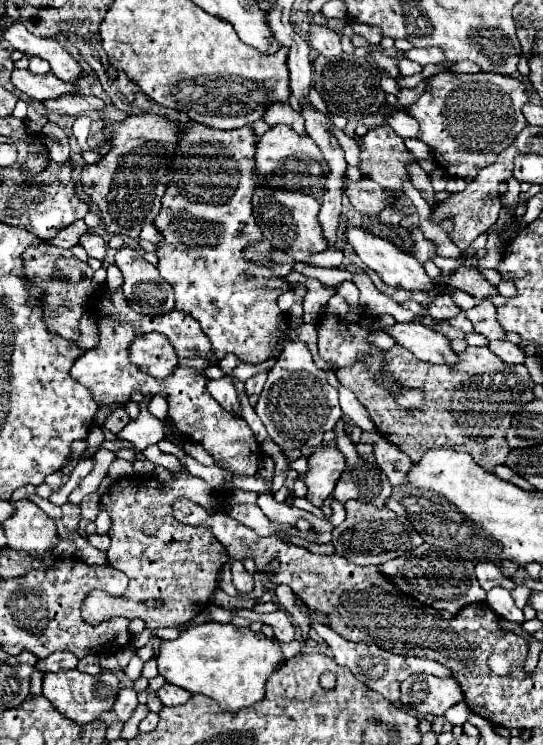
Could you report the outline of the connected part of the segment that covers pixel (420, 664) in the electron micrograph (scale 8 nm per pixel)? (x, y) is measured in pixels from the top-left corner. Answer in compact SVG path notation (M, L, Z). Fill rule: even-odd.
M297 597L297 607L305 613L305 617L309 619L311 627L317 631L319 637L325 639L325 643L331 647L333 651L333 659L347 667L361 683L365 683L367 687L379 691L387 701L397 701L399 699L399 685L403 679L407 679L411 673L426 673L439 678L451 677L451 671L439 663L435 663L433 660L429 659L419 659L419 657L411 657L411 655L395 655L395 653L389 653L385 649L379 649L377 645L365 645L365 643L351 643L343 637L339 637L333 629L329 629L327 625L319 625L319 623L313 623L309 613L307 613L307 607L303 605L301 597Z

